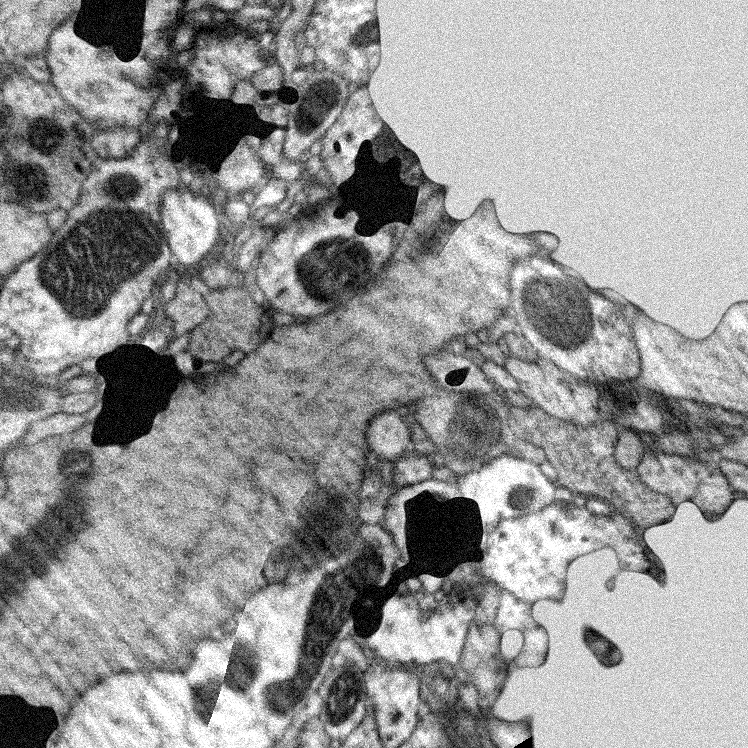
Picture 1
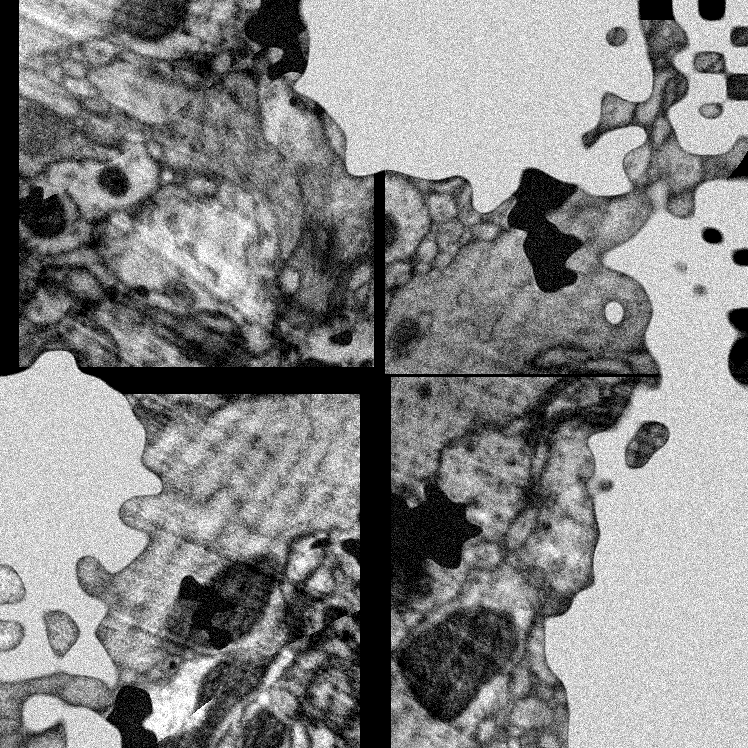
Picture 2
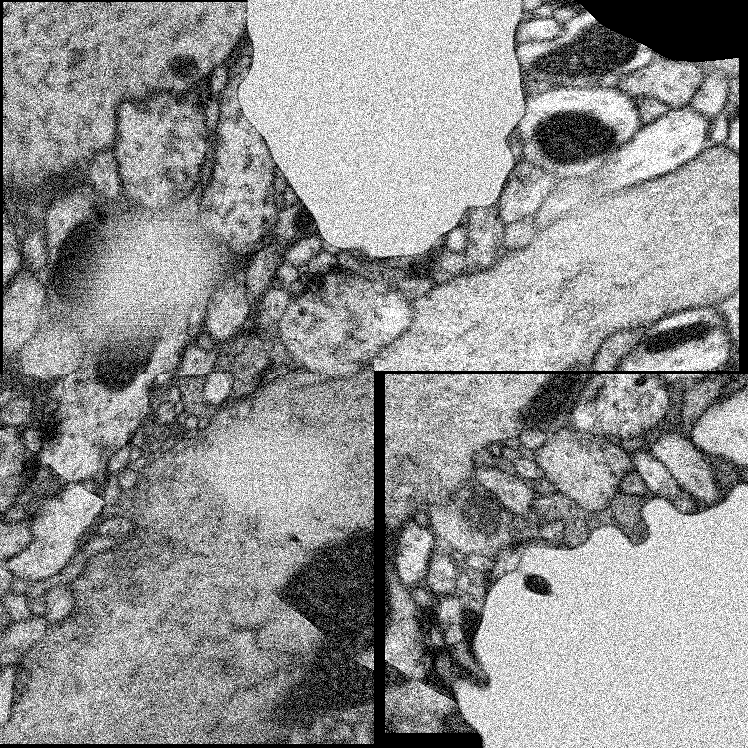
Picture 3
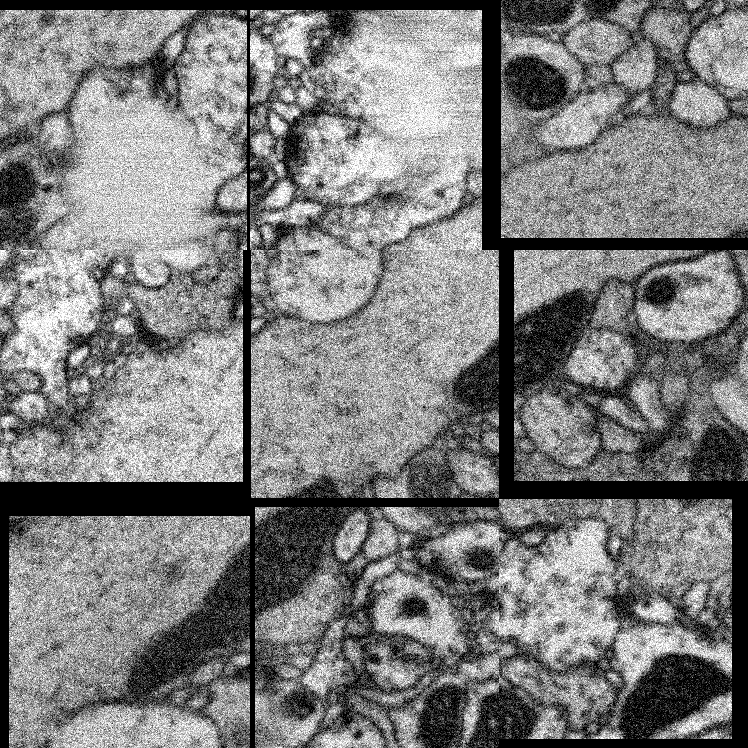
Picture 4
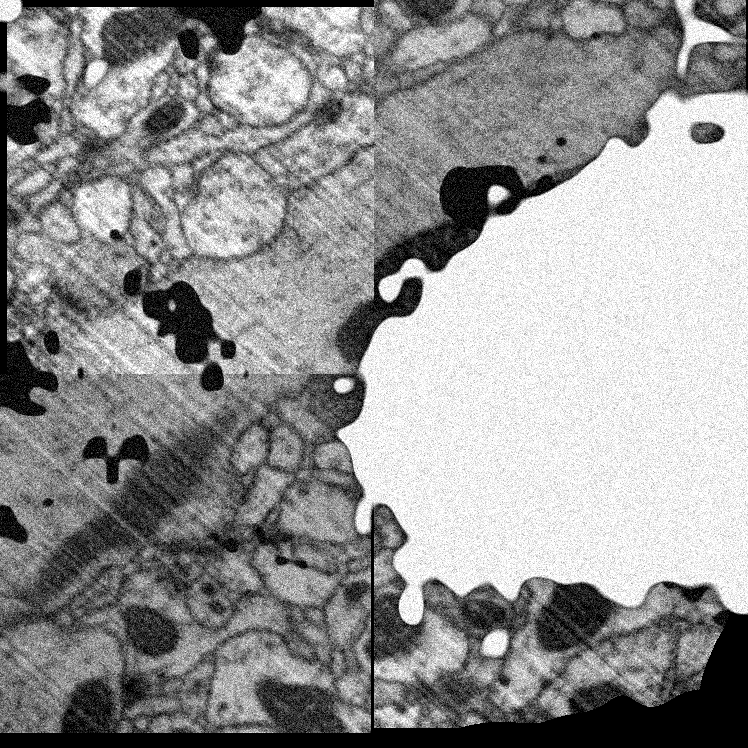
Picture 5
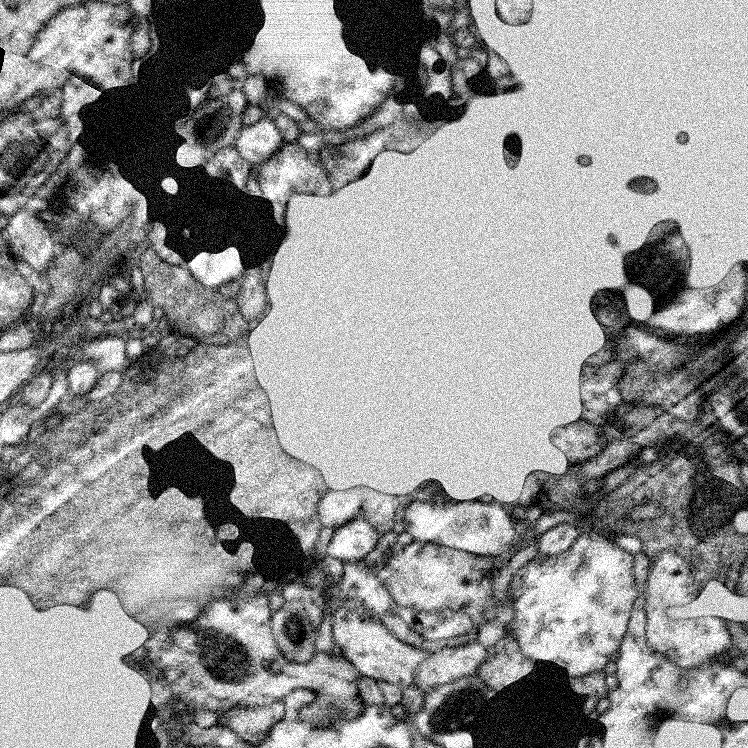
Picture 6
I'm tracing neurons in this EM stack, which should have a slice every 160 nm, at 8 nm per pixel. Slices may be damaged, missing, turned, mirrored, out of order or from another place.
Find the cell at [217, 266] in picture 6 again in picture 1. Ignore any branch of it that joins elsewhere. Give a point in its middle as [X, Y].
[190, 225]

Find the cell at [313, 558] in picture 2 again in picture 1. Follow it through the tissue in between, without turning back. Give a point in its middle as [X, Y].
[388, 438]

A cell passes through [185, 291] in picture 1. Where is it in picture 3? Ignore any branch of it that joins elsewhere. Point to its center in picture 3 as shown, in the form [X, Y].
[192, 367]

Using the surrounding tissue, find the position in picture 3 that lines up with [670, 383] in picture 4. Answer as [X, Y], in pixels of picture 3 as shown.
[686, 422]

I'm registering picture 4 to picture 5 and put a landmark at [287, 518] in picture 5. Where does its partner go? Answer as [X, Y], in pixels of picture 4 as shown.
[380, 614]

